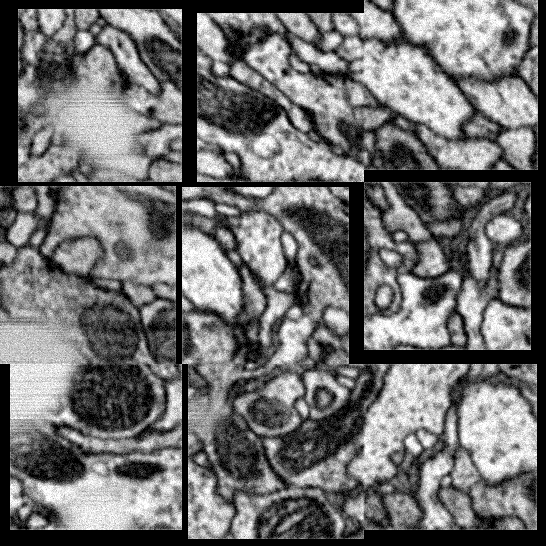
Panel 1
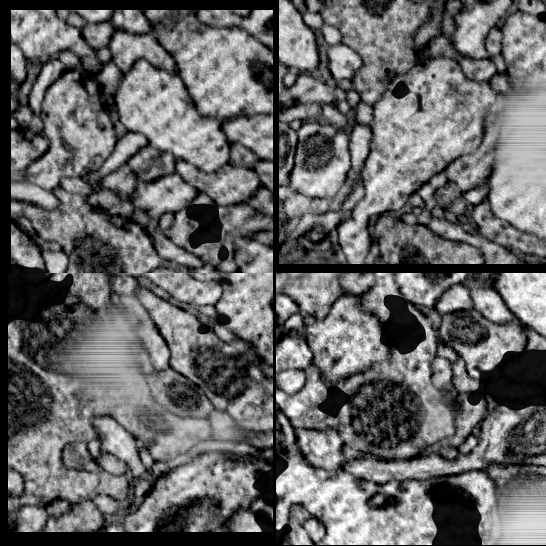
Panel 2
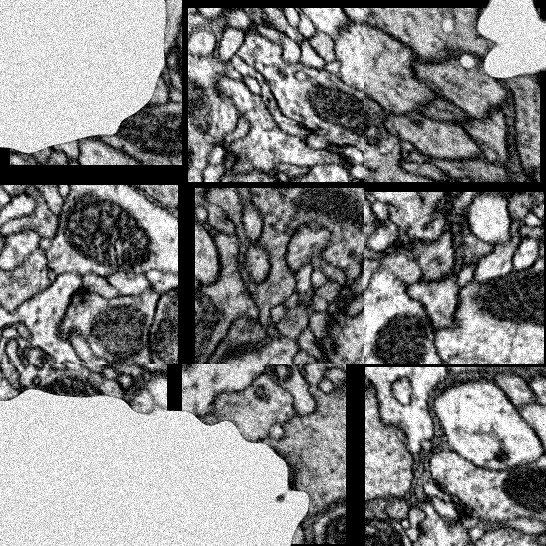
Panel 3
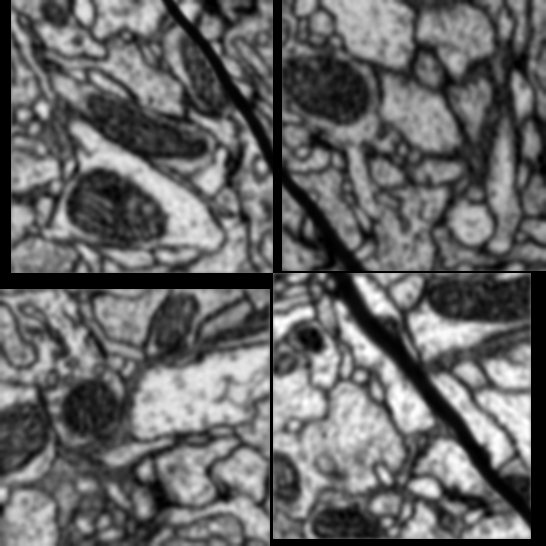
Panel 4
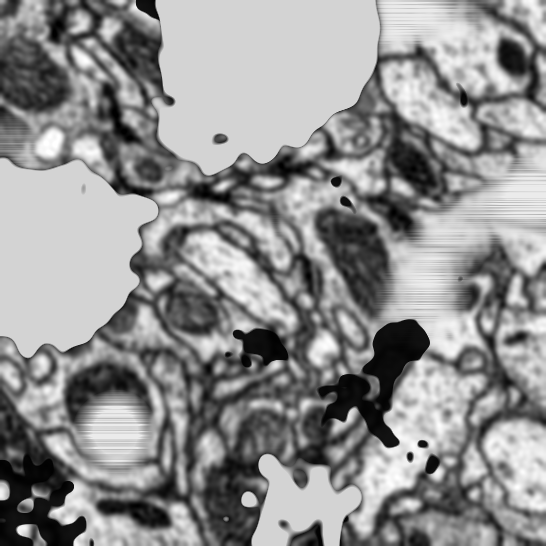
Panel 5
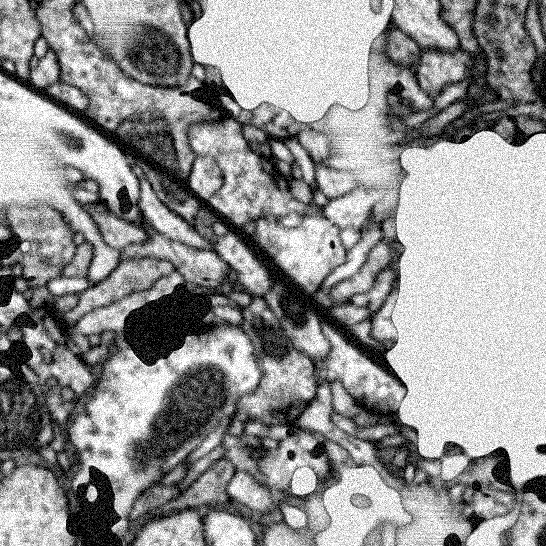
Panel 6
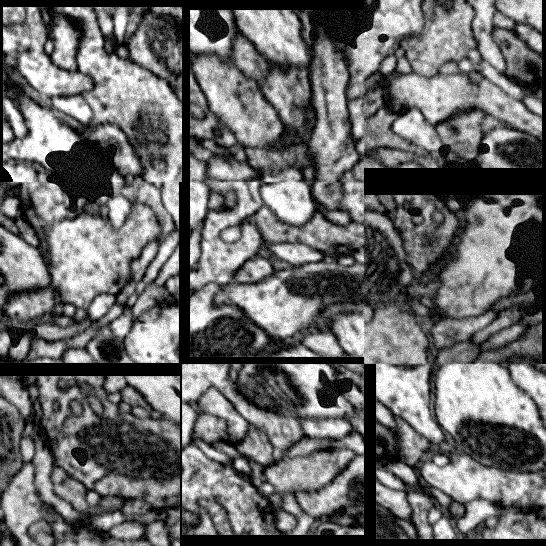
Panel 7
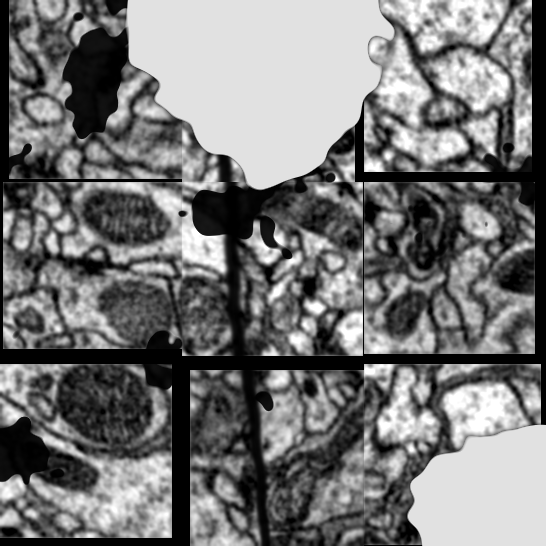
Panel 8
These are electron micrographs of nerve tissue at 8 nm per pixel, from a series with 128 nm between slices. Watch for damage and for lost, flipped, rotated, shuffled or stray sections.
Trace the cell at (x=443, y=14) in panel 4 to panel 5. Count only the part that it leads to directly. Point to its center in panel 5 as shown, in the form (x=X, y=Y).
(x=522, y=118)

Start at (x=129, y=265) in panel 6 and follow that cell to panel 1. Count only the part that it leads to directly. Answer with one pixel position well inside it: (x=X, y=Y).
(x=105, y=327)

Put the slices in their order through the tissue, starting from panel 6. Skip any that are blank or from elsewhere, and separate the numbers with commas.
6, 7, 4, 3, 8, 1, 5, 2

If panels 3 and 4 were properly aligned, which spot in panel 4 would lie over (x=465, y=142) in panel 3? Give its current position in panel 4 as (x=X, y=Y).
(x=466, y=139)

